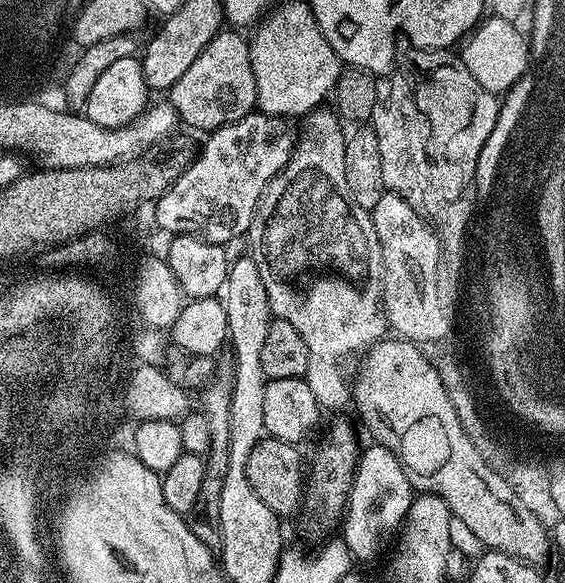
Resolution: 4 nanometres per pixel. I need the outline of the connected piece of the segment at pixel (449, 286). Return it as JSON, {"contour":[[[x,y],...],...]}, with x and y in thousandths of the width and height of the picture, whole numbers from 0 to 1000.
{"contour":[[[678,326],[673,345],[665,345],[660,362],[653,364],[658,386],[665,393],[665,407],[673,413],[673,434],[676,436],[676,523],[683,537],[685,556],[692,563],[697,561],[706,576],[715,581],[726,583],[727,588],[738,588],[743,581],[754,581],[765,590],[777,578],[793,578],[805,573],[807,561],[804,561],[804,545],[811,540],[811,499],[814,506],[814,485],[811,492],[811,479],[800,467],[789,461],[791,439],[782,427],[782,417],[775,410],[775,401],[768,398],[766,389],[754,381],[747,370],[736,365],[736,358],[729,358],[729,352],[722,352],[722,345],[715,345],[715,338],[708,338],[701,331],[687,326]]]}

